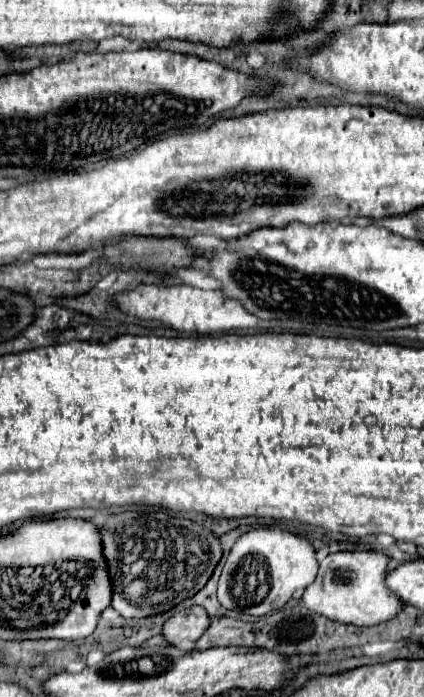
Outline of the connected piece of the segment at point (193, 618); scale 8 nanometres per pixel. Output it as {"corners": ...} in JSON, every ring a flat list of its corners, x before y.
{"corners":[[194,607,186,613,176,613,174,617,170,617,164,623,162,635,178,647,182,641,198,641,208,627,210,615,204,611,204,607]]}

